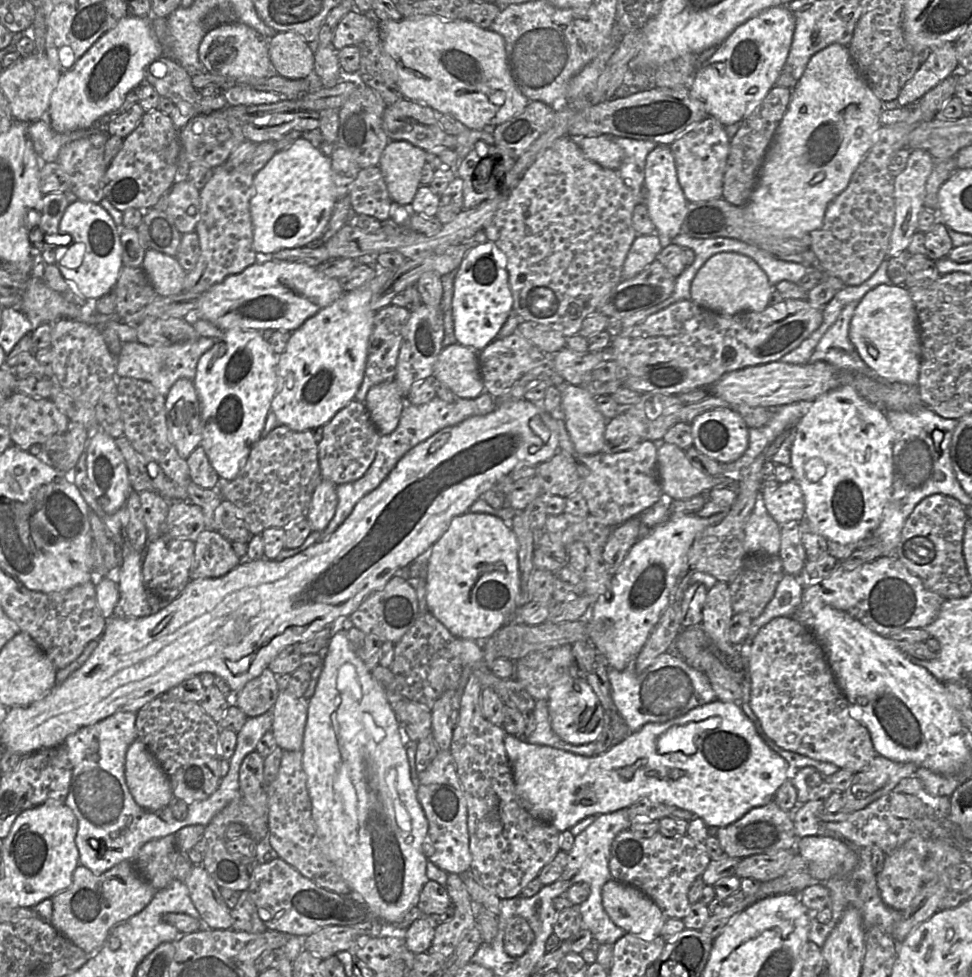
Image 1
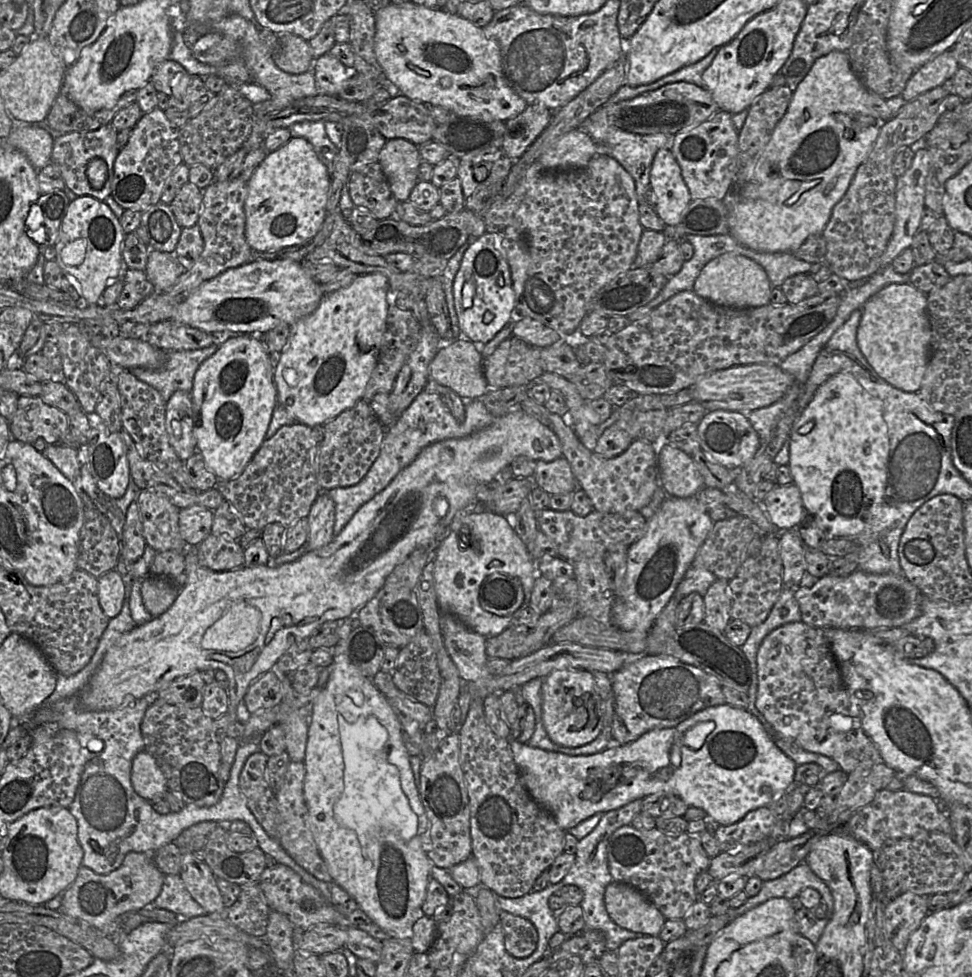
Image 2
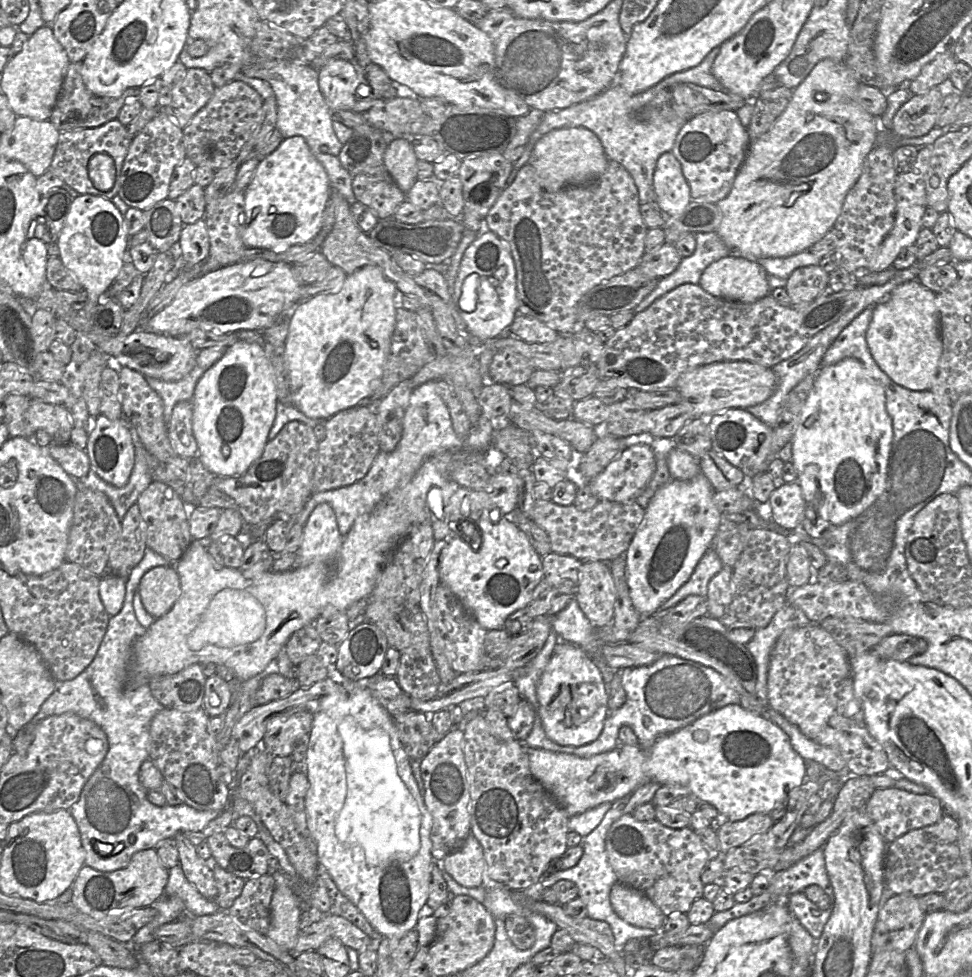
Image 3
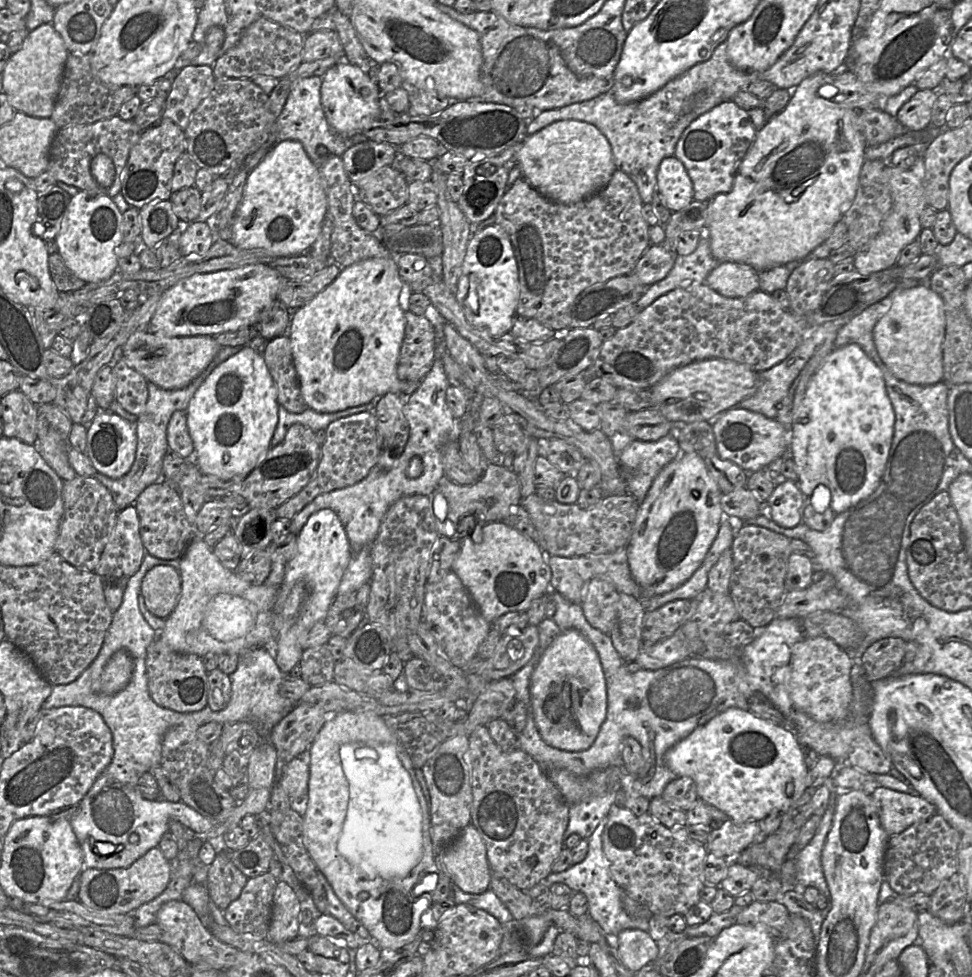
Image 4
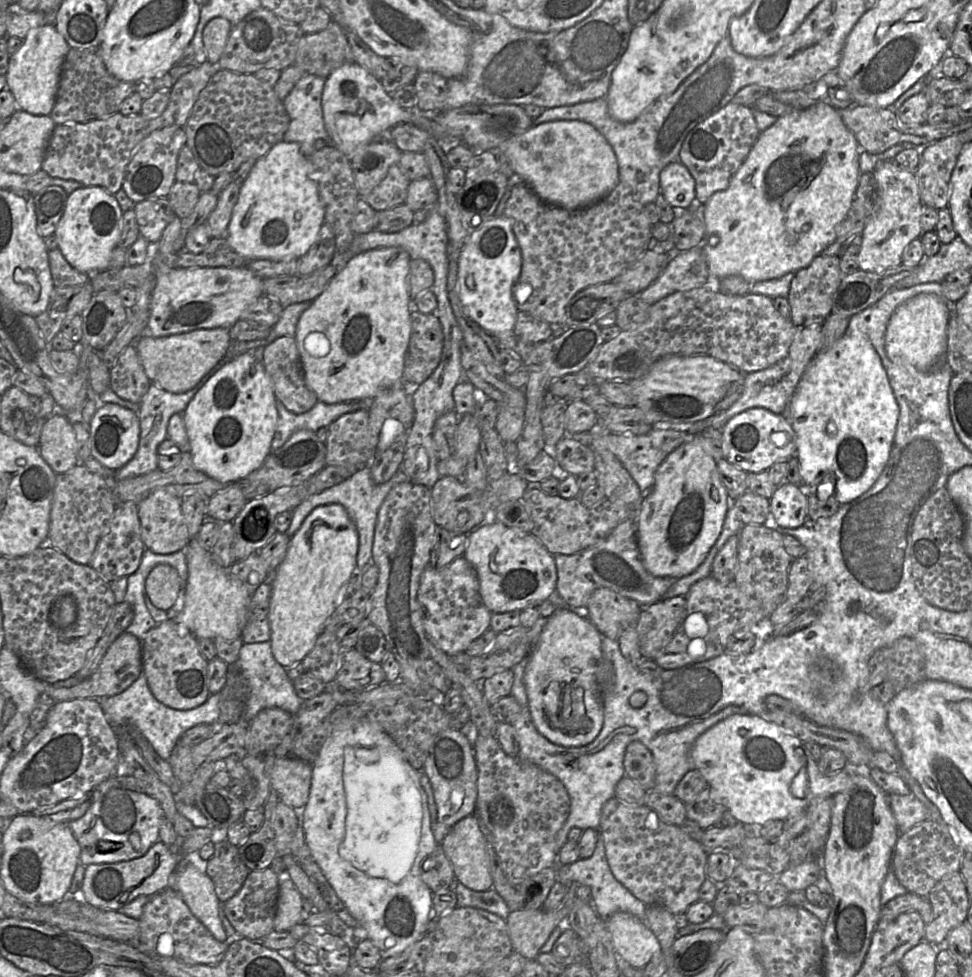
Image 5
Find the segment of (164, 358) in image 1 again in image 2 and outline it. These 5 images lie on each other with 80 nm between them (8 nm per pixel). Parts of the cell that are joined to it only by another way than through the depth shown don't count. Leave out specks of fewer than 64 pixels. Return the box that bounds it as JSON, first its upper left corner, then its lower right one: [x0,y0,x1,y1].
[130,345,220,402]

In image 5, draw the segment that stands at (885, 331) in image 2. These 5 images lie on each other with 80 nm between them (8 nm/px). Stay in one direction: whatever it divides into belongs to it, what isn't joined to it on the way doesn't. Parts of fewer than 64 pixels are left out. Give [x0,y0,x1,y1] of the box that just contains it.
[885,293,949,372]

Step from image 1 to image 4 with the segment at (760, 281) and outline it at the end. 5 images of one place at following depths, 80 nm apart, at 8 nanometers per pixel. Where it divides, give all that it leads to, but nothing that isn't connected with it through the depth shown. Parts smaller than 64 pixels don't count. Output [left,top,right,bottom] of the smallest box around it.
[705,262,759,298]

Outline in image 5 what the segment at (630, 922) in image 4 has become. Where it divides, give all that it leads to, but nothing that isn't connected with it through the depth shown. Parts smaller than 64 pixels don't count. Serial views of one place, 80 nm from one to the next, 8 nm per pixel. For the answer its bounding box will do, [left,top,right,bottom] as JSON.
[556,834,646,921]

